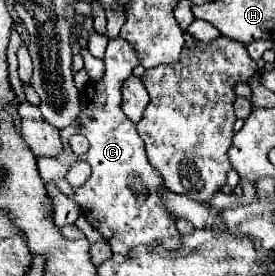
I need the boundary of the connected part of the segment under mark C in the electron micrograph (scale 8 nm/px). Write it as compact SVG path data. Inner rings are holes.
M123 37L109 39L107 51L105 51L105 75L99 83L91 81L85 87L85 93L81 93L81 115L79 125L69 125L61 129L63 139L63 153L57 155L57 159L41 159L37 157L37 169L45 185L53 183L63 195L71 197L79 207L81 213L87 217L87 221L101 231L101 235L111 245L113 253L129 255L131 249L137 245L153 245L155 241L161 243L165 249L175 251L181 247L181 235L175 227L175 221L169 219L165 207L161 207L161 199L157 193L157 187L161 187L161 175L151 167L145 155L143 139L139 137L135 123L127 119L127 115L121 109L121 83L133 73L133 69L139 65L137 51L125 41ZM73 133L81 133L89 139L91 147L81 157L81 161L87 161L93 169L89 181L83 187L71 187L65 179L69 165L79 161L79 155L75 155L69 147L69 137Z

